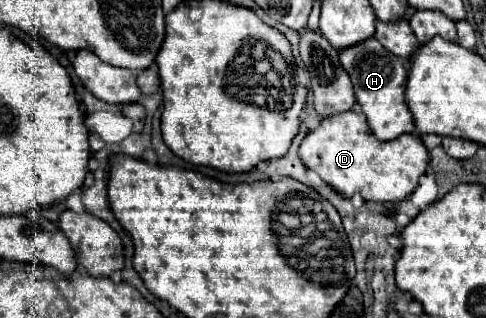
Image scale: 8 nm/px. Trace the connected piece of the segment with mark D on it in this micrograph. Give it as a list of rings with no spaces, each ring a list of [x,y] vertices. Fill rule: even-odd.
[[[354,110],[324,118],[316,130],[308,132],[300,144],[300,158],[306,168],[316,170],[334,190],[348,198],[360,194],[366,202],[398,202],[408,198],[428,168],[428,150],[418,134],[402,134],[388,142],[376,140],[366,126],[366,116]]]

